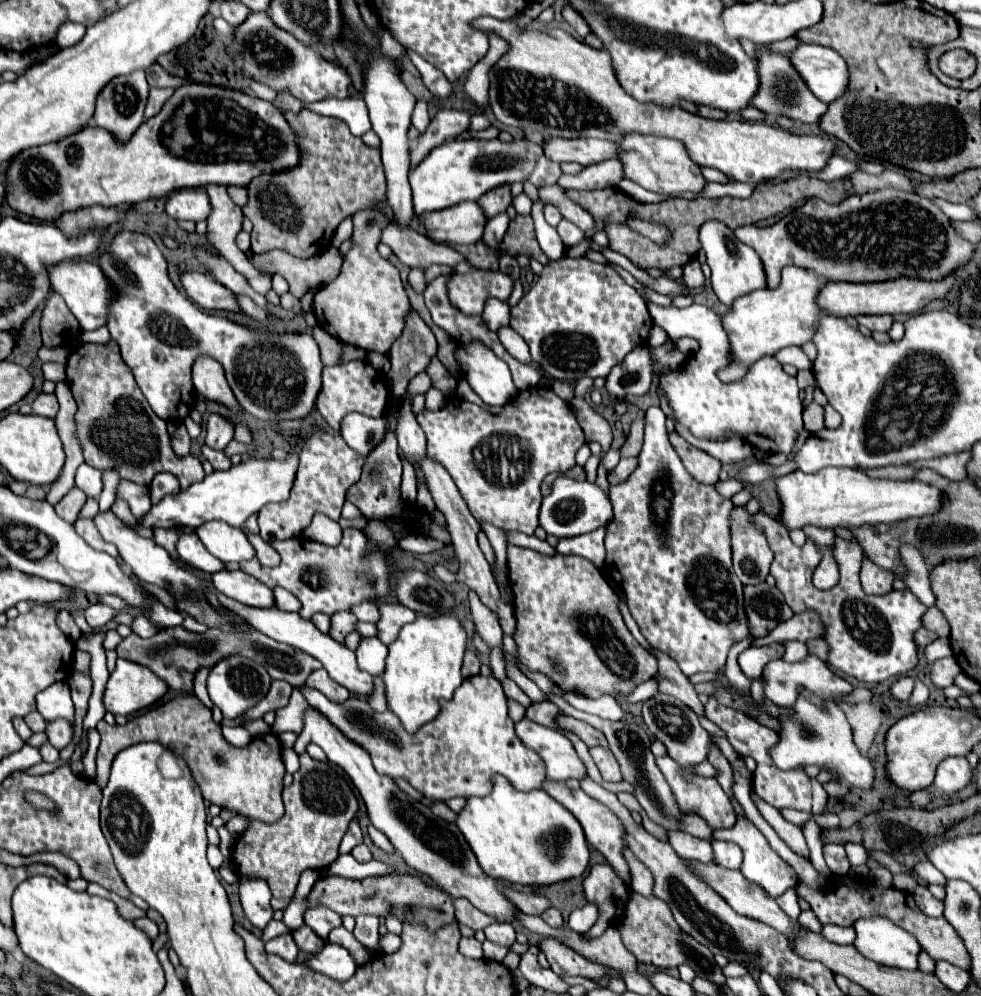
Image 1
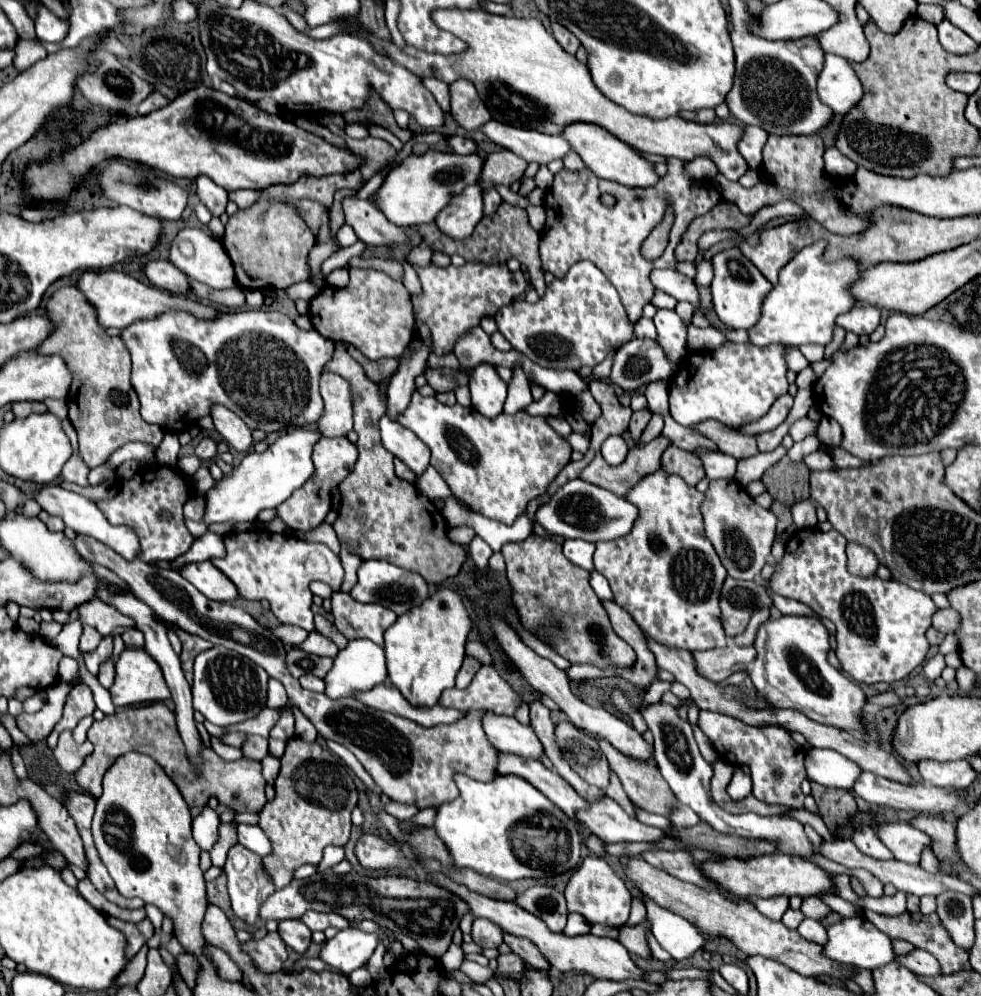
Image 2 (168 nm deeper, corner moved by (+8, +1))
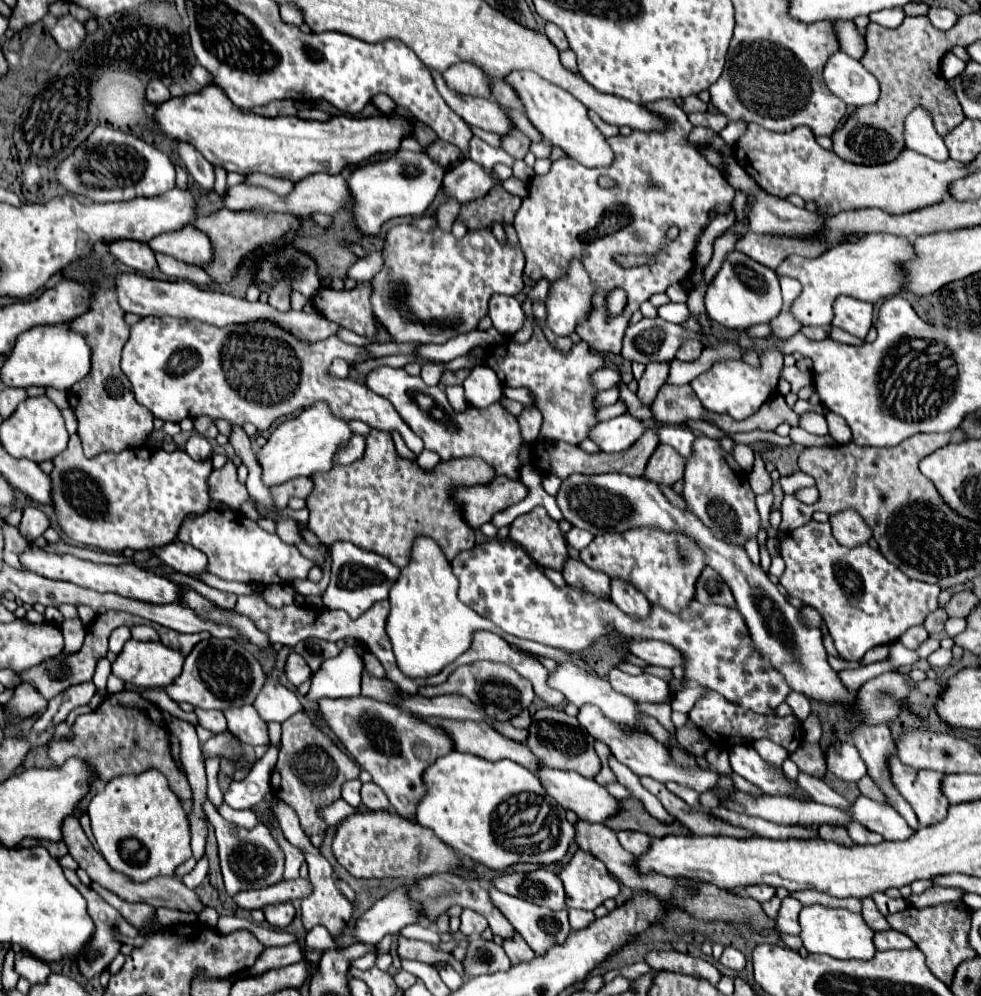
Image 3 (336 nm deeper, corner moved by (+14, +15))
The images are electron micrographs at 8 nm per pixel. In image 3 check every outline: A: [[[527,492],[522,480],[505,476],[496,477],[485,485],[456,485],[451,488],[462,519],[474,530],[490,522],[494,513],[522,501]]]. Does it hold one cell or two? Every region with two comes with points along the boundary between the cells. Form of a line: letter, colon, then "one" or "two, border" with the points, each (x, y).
A: one

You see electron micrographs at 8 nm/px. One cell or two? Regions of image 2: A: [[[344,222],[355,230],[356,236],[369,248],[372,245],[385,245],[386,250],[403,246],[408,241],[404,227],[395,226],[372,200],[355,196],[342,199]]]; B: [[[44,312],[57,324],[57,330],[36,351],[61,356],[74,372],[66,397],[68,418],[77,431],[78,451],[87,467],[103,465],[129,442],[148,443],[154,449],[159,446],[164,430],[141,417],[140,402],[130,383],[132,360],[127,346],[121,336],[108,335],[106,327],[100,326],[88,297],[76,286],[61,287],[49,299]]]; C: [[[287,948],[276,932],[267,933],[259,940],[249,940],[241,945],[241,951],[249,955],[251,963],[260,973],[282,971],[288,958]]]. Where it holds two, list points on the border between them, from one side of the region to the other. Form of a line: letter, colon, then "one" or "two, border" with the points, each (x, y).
A: one
B: one
C: one

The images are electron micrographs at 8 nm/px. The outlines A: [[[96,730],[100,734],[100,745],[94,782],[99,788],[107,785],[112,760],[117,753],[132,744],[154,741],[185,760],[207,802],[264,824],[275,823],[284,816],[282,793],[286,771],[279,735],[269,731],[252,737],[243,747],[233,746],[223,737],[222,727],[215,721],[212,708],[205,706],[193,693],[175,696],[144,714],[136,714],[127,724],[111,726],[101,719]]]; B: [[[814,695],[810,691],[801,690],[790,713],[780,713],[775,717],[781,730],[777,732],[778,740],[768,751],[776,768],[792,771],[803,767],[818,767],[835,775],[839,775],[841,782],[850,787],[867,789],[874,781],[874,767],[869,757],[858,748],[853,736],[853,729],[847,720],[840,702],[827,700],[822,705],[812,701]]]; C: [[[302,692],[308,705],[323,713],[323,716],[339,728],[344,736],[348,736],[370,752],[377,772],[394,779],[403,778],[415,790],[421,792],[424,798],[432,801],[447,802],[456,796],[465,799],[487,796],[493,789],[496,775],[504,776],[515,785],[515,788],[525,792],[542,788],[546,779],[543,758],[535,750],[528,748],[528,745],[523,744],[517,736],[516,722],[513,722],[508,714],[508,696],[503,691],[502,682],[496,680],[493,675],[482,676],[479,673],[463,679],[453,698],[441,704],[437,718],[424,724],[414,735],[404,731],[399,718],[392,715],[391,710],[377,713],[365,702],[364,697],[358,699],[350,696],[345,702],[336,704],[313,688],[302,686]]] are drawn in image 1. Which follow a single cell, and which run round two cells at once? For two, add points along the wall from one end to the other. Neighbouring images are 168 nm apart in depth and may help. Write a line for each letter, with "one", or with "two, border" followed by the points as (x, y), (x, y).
A: one
B: one
C: one

